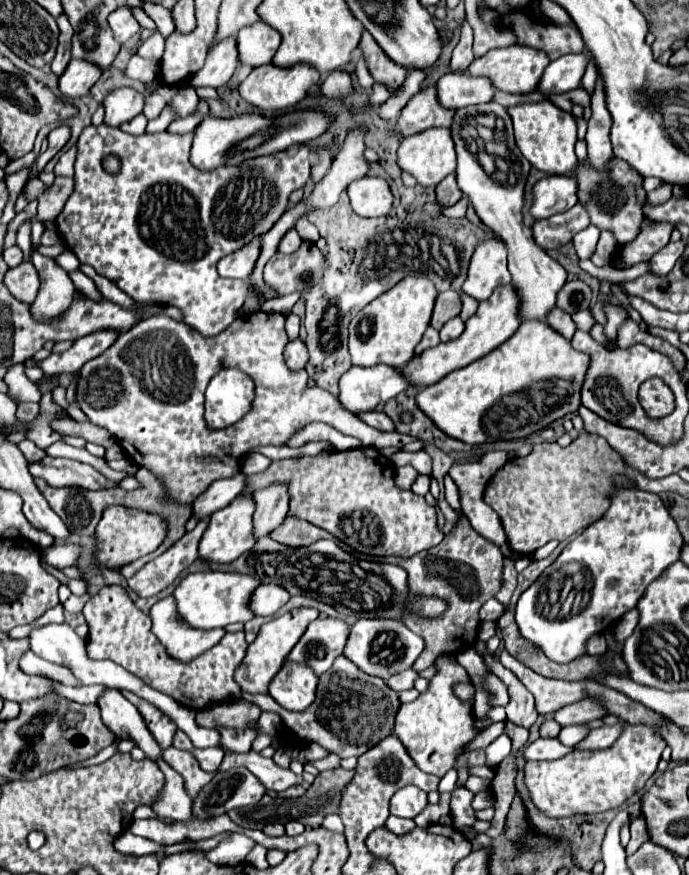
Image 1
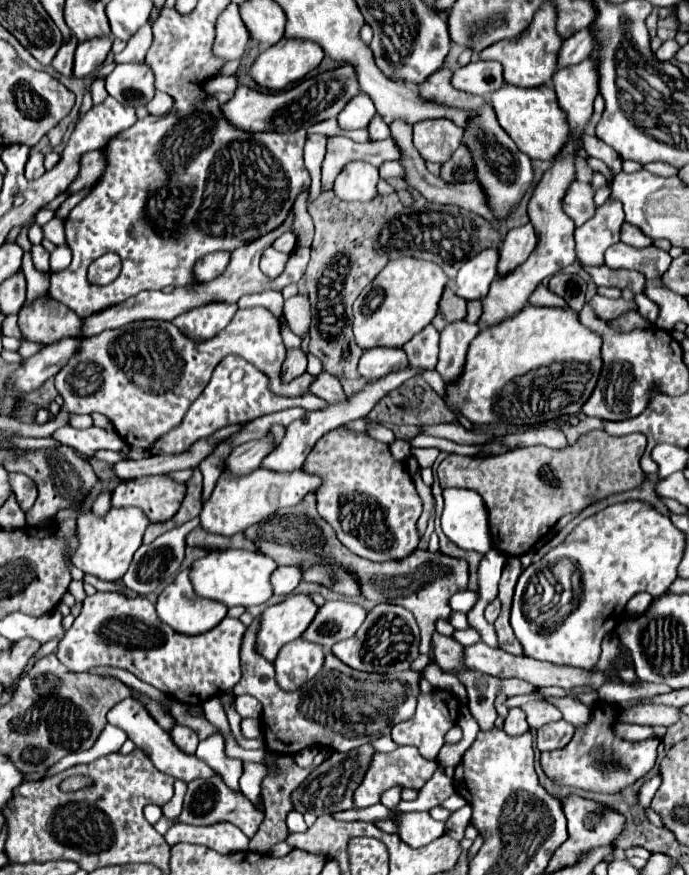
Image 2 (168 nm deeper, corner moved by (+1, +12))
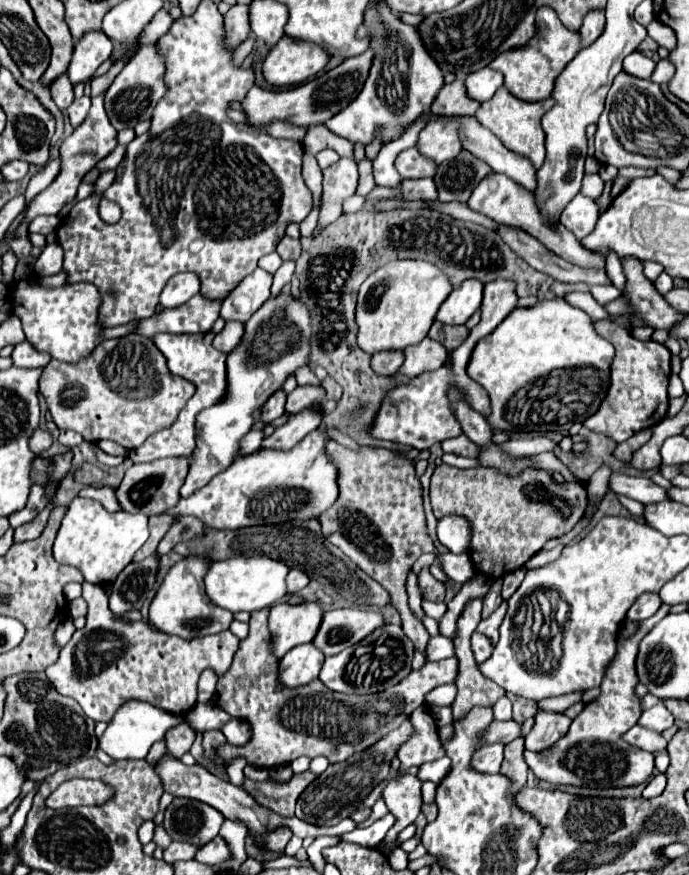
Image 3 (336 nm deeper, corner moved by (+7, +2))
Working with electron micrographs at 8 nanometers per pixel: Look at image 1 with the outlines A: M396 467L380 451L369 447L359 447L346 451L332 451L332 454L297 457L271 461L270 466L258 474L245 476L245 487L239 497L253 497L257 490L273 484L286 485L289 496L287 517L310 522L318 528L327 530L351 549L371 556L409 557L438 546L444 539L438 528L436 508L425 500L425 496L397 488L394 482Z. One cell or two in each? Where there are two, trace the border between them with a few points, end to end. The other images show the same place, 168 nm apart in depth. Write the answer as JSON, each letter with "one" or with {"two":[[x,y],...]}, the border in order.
{"A":"one"}

